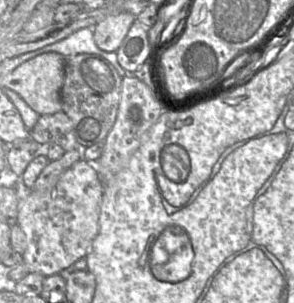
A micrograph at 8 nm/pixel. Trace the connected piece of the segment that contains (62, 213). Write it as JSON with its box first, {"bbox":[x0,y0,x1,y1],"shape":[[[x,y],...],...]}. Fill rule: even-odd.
{"bbox":[17,159,103,277],"shape":[[[80,159],[60,176],[51,189],[37,192],[28,188],[24,194],[21,194],[17,223],[26,236],[26,249],[22,254],[22,263],[25,264],[29,273],[39,273],[44,277],[58,274],[61,270],[72,266],[81,257],[86,257],[99,231],[103,190],[97,171],[86,160]]]}

